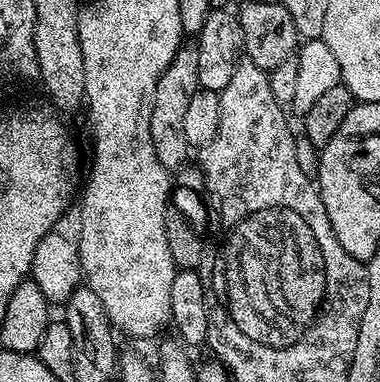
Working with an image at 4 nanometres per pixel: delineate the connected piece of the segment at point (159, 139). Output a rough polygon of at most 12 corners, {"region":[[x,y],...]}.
{"region":[[198,48],[173,55],[149,115],[168,171],[188,164],[181,119],[199,89]]}

